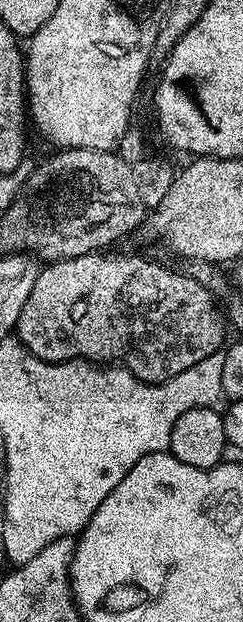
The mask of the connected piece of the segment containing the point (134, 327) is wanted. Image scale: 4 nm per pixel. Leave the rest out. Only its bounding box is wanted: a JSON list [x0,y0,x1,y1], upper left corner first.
[16,251,227,385]

